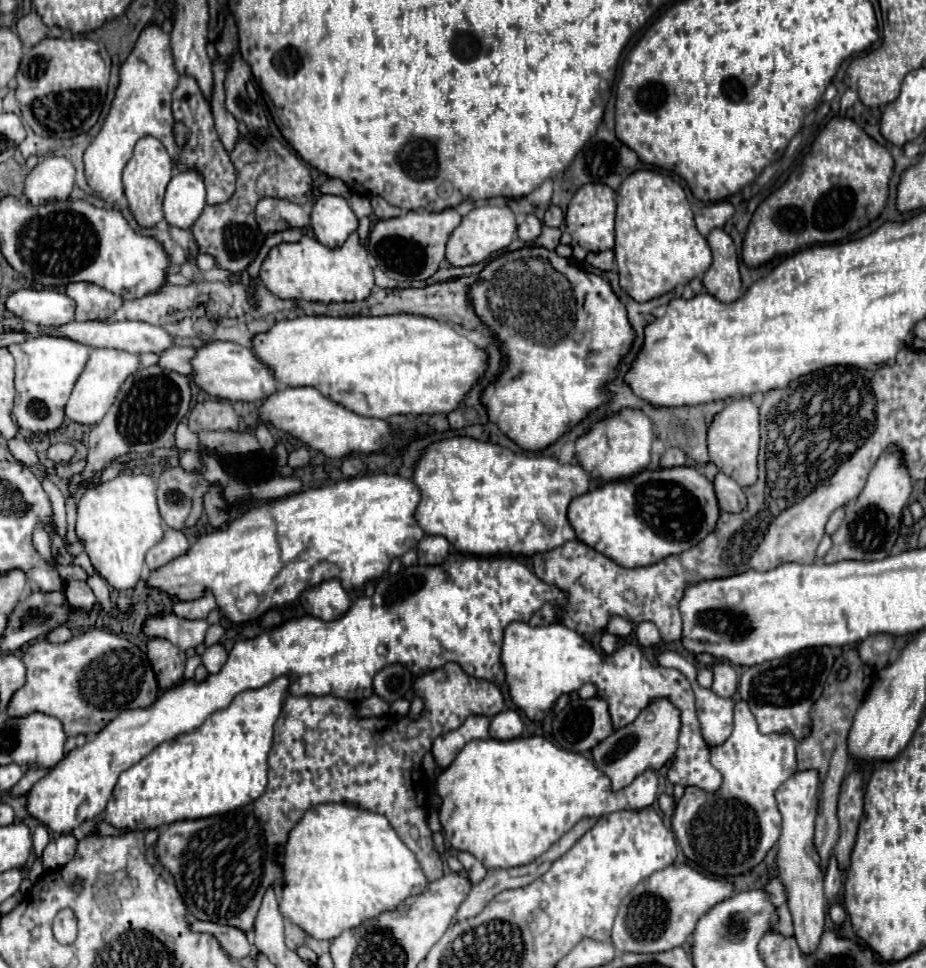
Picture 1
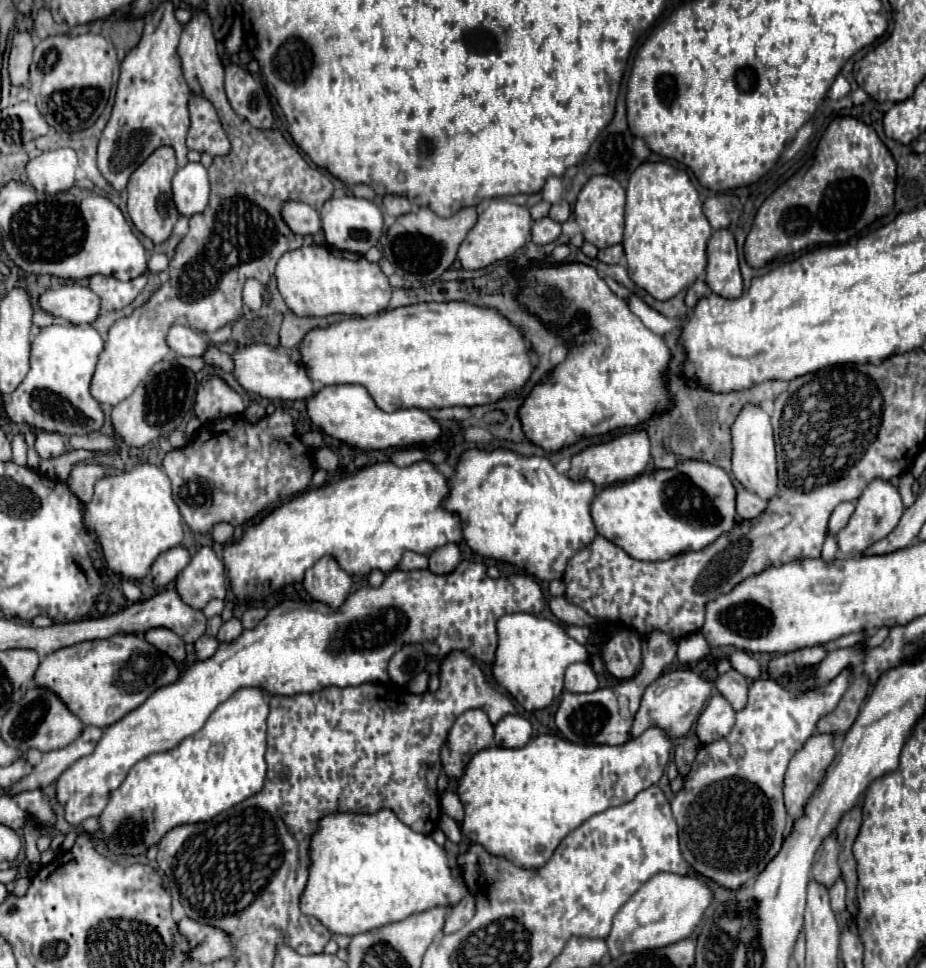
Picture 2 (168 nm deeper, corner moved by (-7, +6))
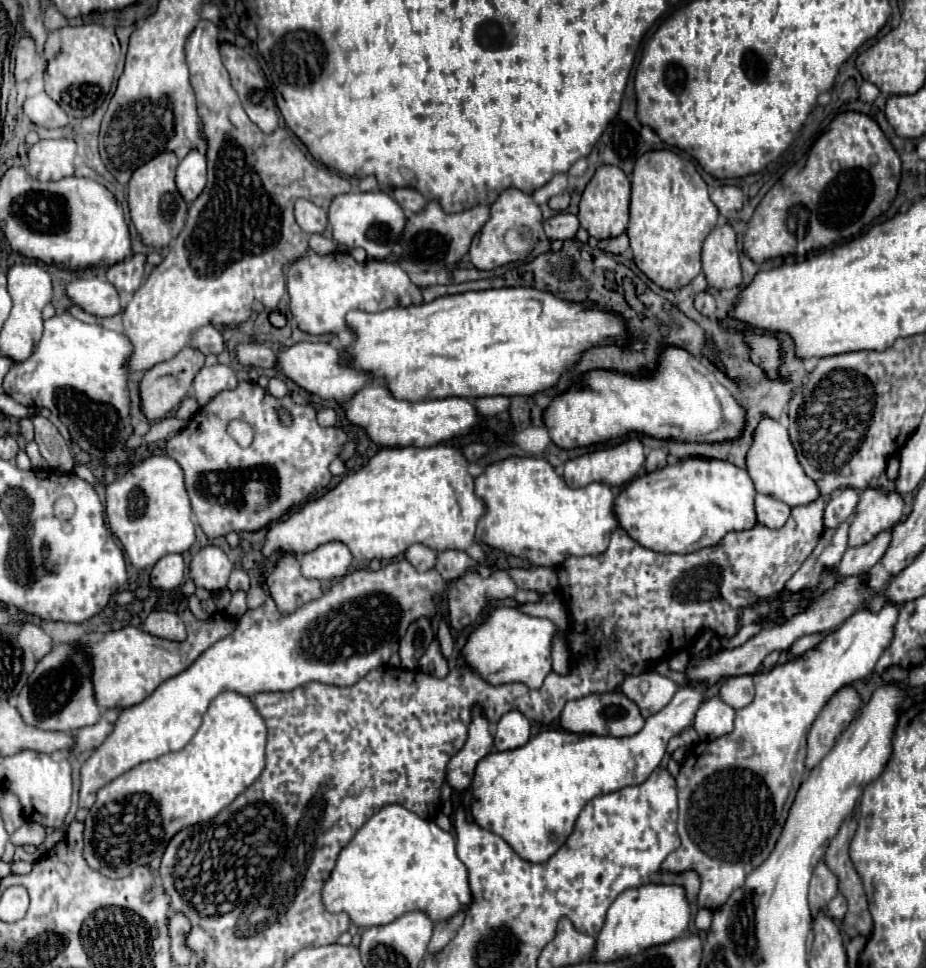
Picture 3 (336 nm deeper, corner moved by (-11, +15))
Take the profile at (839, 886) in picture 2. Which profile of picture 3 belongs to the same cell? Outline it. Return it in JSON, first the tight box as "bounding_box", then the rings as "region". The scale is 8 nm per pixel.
{"bounding_box":[828,891,846,919],"region":[[[838,891],[838,895],[828,903],[828,915],[834,917],[834,919],[842,919],[846,915],[846,899],[844,895]]]}

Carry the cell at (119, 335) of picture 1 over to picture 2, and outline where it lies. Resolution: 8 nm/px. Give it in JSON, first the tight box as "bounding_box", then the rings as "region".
{"bounding_box":[168,324,208,358],"region":[[[176,324],[168,332],[168,346],[176,354],[190,358],[190,356],[202,356],[206,352],[206,348],[208,348],[208,342],[196,330],[192,330],[192,328],[184,326],[184,324]]]}

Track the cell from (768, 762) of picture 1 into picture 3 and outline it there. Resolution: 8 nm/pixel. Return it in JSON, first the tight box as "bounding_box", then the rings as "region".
{"bounding_box":[662,605,898,909],"region":[[[886,605],[880,613],[866,609],[856,611],[836,633],[830,633],[818,647],[806,651],[796,661],[774,665],[770,671],[760,671],[754,675],[756,697],[750,705],[736,711],[736,729],[716,741],[698,743],[692,747],[682,763],[678,783],[678,835],[682,839],[680,849],[668,855],[662,869],[664,871],[686,871],[694,869],[700,875],[702,887],[698,893],[698,905],[704,909],[718,909],[730,897],[734,889],[744,885],[746,875],[756,869],[774,849],[782,825],[780,815],[784,803],[794,785],[792,771],[796,769],[796,759],[800,749],[806,745],[806,733],[820,709],[846,685],[864,679],[872,673],[878,657],[888,647],[892,639],[892,629],[898,619],[898,607]]]}

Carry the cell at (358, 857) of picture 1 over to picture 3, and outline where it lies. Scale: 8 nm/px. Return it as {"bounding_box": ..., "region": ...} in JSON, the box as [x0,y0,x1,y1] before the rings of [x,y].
{"bounding_box":[322,805,470,927],"region":[[[384,805],[356,831],[352,841],[340,851],[336,867],[324,883],[322,903],[330,913],[346,913],[358,927],[386,925],[416,909],[428,911],[432,921],[444,921],[470,903],[468,873],[464,863],[456,857],[456,841],[452,833],[442,831],[434,821],[422,819],[402,805]]]}

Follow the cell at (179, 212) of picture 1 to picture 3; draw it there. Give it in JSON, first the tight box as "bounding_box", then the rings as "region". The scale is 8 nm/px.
{"bounding_box":[176,151,206,203],"region":[[[190,151],[178,165],[176,187],[186,203],[192,203],[206,185],[206,157],[198,151]]]}

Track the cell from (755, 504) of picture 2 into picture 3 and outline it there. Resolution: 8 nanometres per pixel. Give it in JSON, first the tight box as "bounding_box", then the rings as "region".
{"bounding_box":[756,493,790,527],"region":[[[758,493],[756,495],[756,517],[758,517],[758,523],[766,525],[766,527],[782,527],[790,515],[790,507],[784,505],[782,501],[774,499],[774,497],[768,497],[768,495],[762,495]]]}

